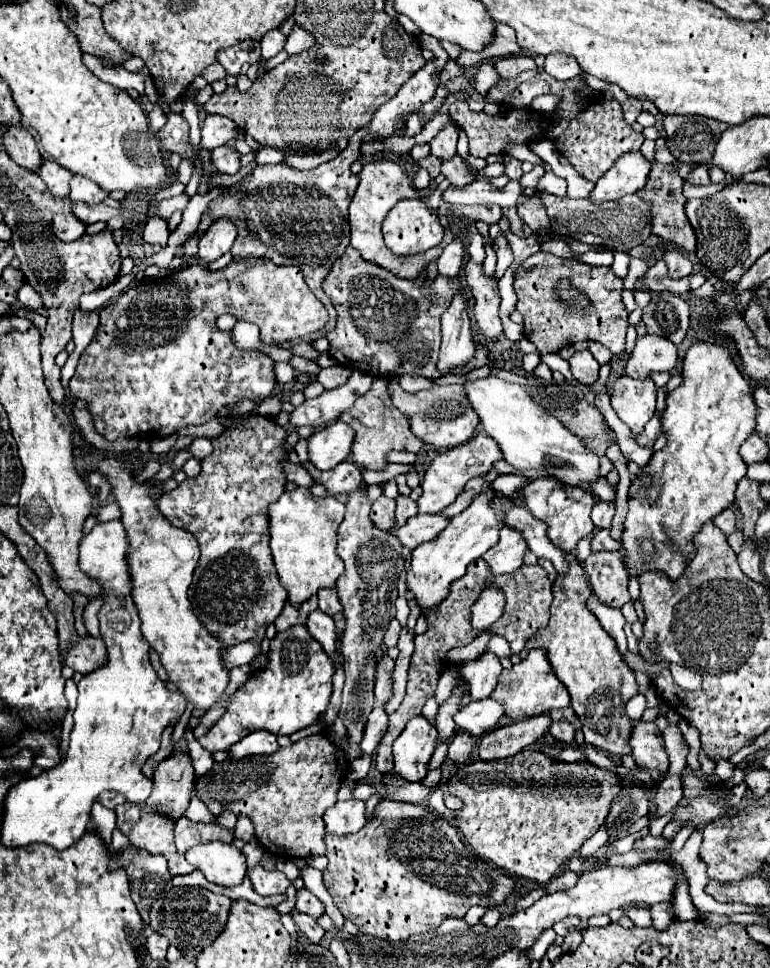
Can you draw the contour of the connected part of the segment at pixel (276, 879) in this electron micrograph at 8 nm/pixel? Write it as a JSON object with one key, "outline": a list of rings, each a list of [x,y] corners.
{"outline":[[[253,867],[247,871],[251,883],[253,883],[253,889],[259,893],[259,895],[279,895],[279,893],[285,893],[287,887],[289,887],[289,881],[287,877],[281,873],[281,871],[265,871],[263,867]]]}

